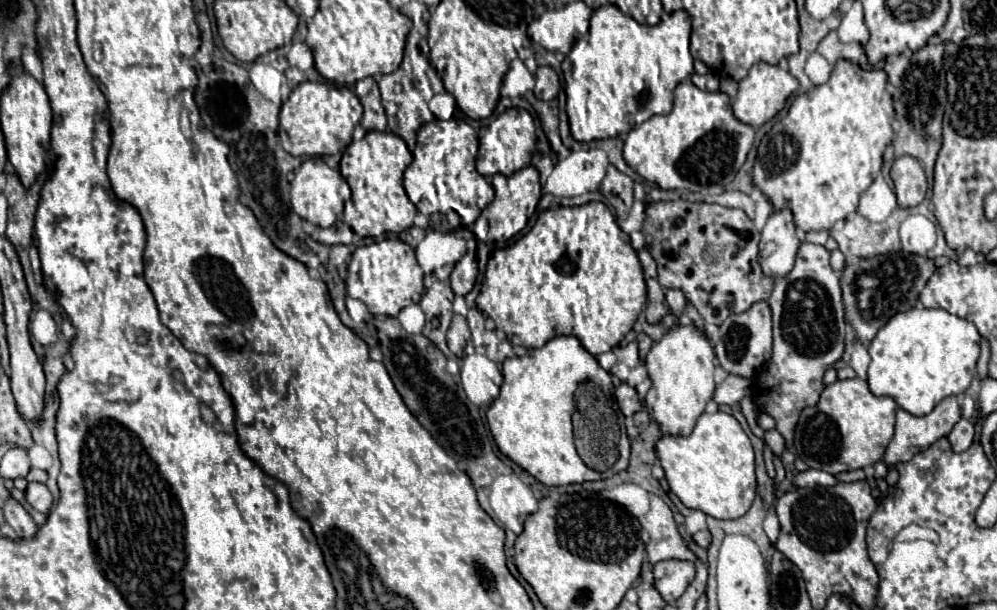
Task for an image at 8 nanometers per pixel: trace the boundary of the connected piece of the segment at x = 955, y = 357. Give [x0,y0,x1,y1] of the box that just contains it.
[869,309,981,415]

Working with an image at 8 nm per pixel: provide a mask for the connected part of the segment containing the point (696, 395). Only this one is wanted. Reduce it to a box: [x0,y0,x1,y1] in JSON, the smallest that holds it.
[645,325,715,437]

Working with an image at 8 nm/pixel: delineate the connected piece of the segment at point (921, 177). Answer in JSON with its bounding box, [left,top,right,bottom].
[891,157,927,207]

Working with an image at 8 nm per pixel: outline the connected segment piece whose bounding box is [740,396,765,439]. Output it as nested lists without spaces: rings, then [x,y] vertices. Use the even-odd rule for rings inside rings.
[[[750,396],[745,397],[740,402],[740,407],[753,434],[763,439],[765,435],[765,431],[761,429],[757,423],[757,411],[756,411],[755,403],[753,403],[753,399]]]

